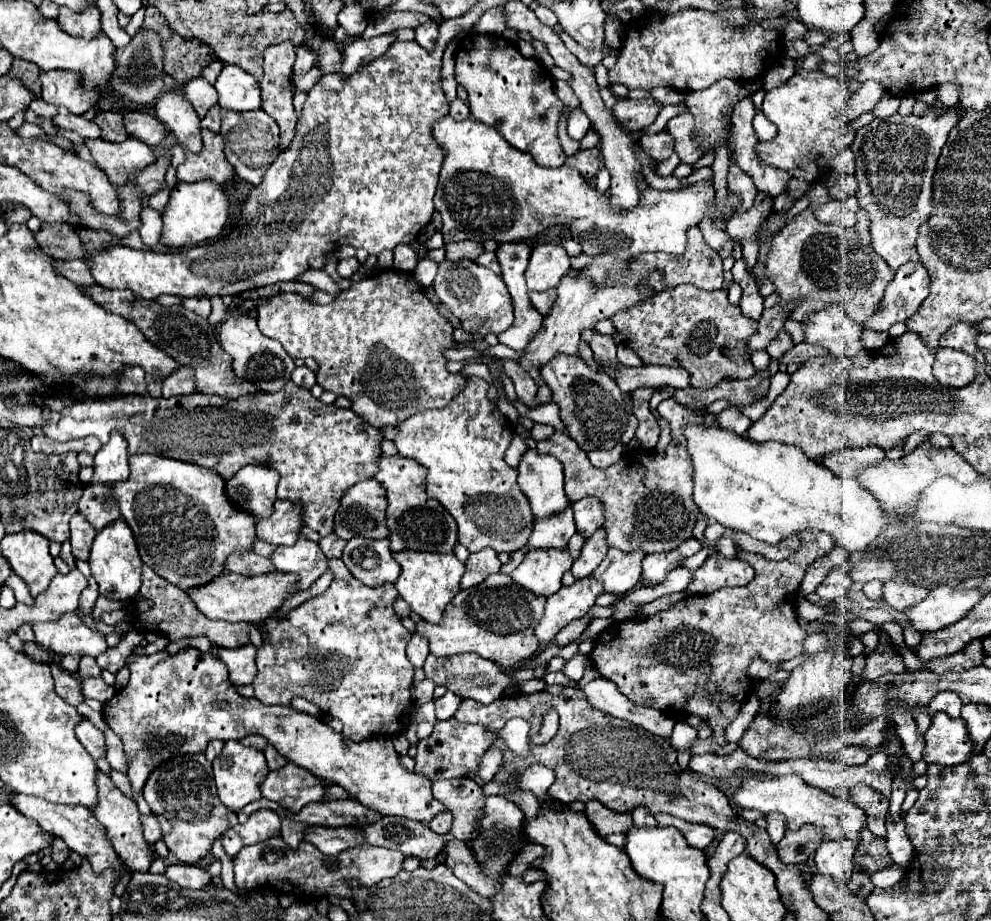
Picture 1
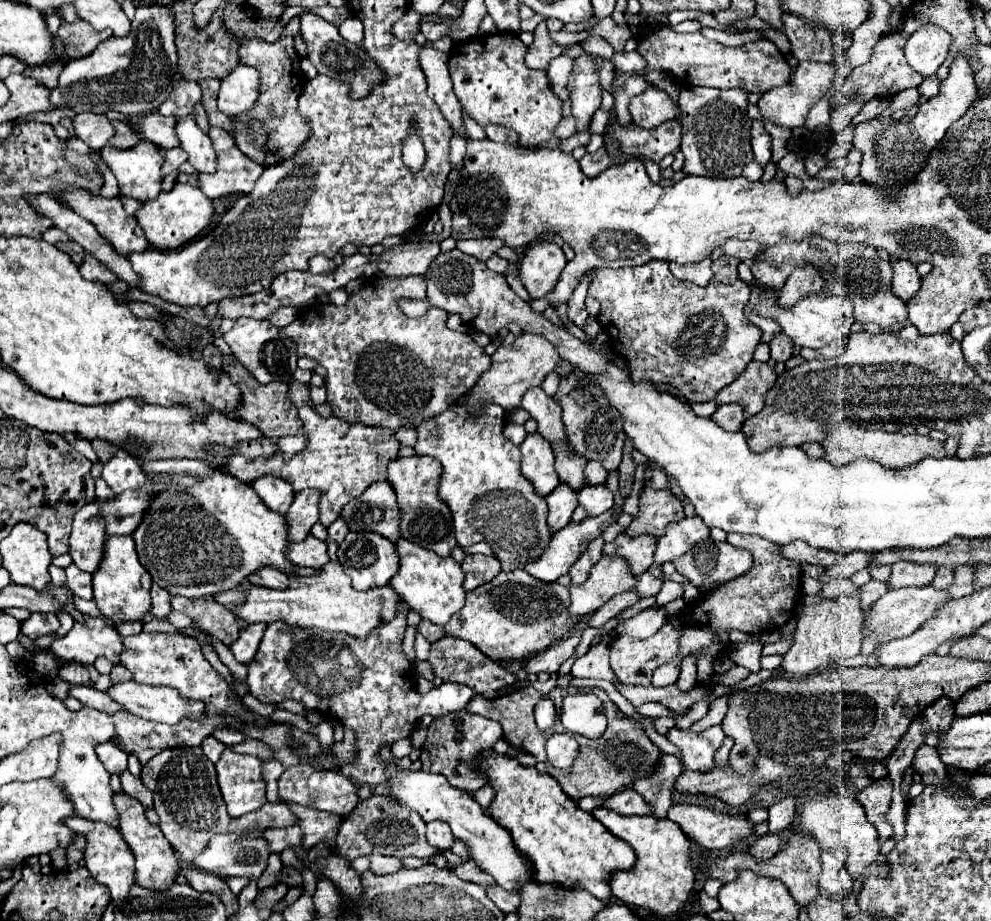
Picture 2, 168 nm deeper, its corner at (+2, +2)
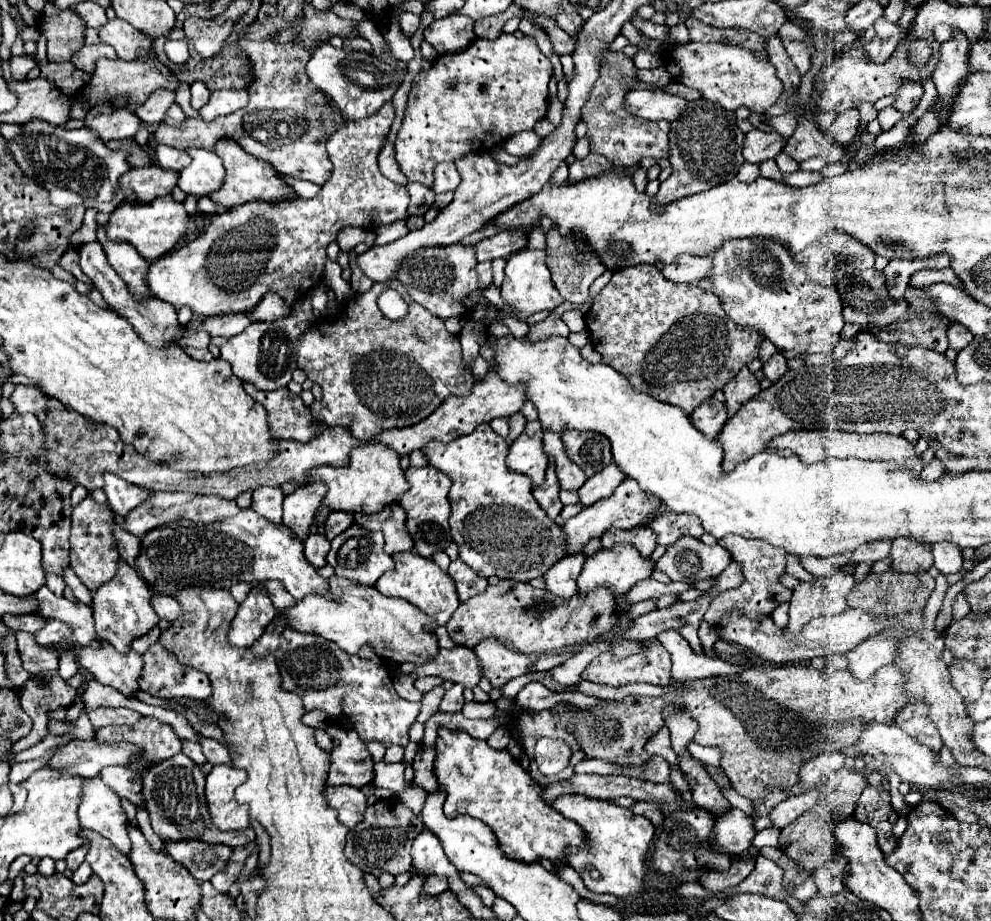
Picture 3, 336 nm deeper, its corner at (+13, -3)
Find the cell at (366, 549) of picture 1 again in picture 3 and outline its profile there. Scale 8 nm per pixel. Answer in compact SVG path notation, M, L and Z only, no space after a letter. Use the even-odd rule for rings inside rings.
M351 525L331 541L327 563L335 569L335 575L355 579L363 585L375 585L385 571L393 569L393 559L383 551L383 533L363 529L361 525Z

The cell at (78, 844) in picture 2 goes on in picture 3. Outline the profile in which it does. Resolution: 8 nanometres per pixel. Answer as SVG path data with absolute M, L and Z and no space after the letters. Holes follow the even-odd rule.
M83 845L83 847L79 847L79 849L73 849L69 855L67 855L67 867L71 869L71 871L75 871L83 861L85 861L85 855L87 855L87 845Z

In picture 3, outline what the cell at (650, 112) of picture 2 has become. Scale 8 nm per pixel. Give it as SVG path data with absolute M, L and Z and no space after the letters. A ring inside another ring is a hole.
M631 91L627 93L627 101L625 107L629 113L639 115L647 121L675 121L675 117L679 117L679 113L683 113L683 109L687 107L687 99L667 93L667 91Z

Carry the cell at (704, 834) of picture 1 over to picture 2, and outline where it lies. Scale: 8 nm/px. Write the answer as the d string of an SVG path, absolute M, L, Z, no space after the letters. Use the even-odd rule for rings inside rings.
M694 804L670 806L668 818L676 822L690 840L708 850L722 850L752 834L752 822L748 822L746 816L728 816Z

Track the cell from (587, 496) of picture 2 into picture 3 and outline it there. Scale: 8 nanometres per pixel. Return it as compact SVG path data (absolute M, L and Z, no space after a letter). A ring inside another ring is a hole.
M615 463L607 465L603 471L595 473L593 477L589 477L589 479L585 481L585 485L579 489L581 505L583 505L583 507L589 507L589 505L597 503L599 499L609 497L609 495L615 491L615 487L617 487L625 477L627 477L627 475L625 475Z

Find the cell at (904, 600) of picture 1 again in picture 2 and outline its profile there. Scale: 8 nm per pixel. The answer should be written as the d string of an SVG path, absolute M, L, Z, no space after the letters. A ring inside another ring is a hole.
M896 562L892 566L892 574L888 578L888 588L890 590L898 590L898 588L906 588L906 586L928 586L932 584L932 578L936 574L936 568L926 564L926 566L918 566L912 562Z

